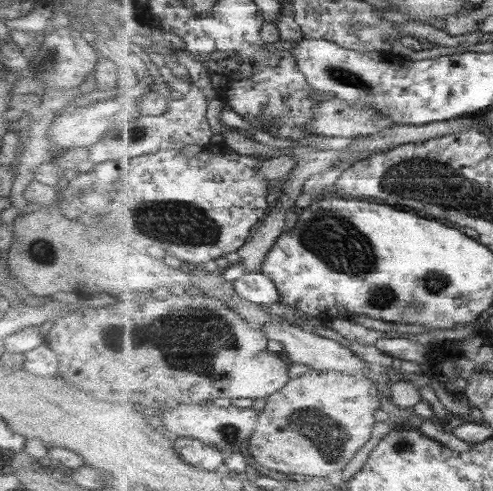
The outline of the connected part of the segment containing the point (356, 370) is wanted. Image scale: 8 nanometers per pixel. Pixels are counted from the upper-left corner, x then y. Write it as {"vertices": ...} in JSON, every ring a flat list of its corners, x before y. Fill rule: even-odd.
{"vertices":[[267,322,263,324,263,331,267,333,267,337,271,340,277,340,283,344,282,354,289,362,297,362,308,366,311,370,320,372,339,372,345,375,356,376,357,379,367,379,367,370,369,370,369,362,365,361,351,350,345,348,343,344,339,344,335,339,325,338,323,335,315,334,311,330,299,327,291,322]]}

